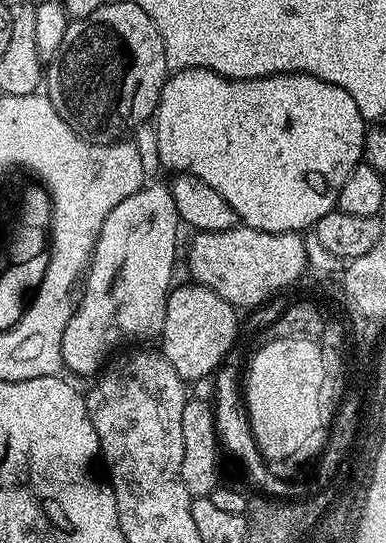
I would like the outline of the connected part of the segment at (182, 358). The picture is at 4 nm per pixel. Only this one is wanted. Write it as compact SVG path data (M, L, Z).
M188 282L180 288L180 286L174 287L169 293L169 301L165 307L165 325L162 326L159 333L159 345L160 351L167 358L167 362L171 362L171 366L175 366L175 370L181 375L181 379L186 382L192 382L192 380L201 380L204 376L212 377L217 372L218 368L223 364L223 361L230 355L229 347L233 344L233 339L237 336L237 316L232 304L228 304L226 300L218 294L218 292L211 291L210 288L202 288L200 284L196 282Z

